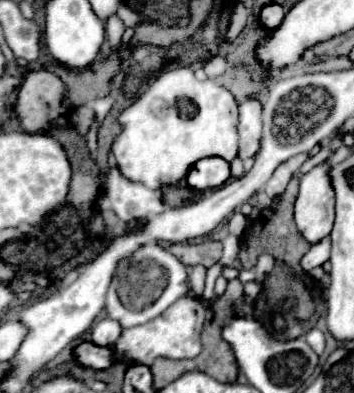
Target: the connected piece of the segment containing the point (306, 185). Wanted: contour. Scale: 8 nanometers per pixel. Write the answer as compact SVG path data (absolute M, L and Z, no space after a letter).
M315 165L301 177L301 189L295 203L297 229L309 243L321 241L331 233L335 219L335 195L329 183L329 167Z

